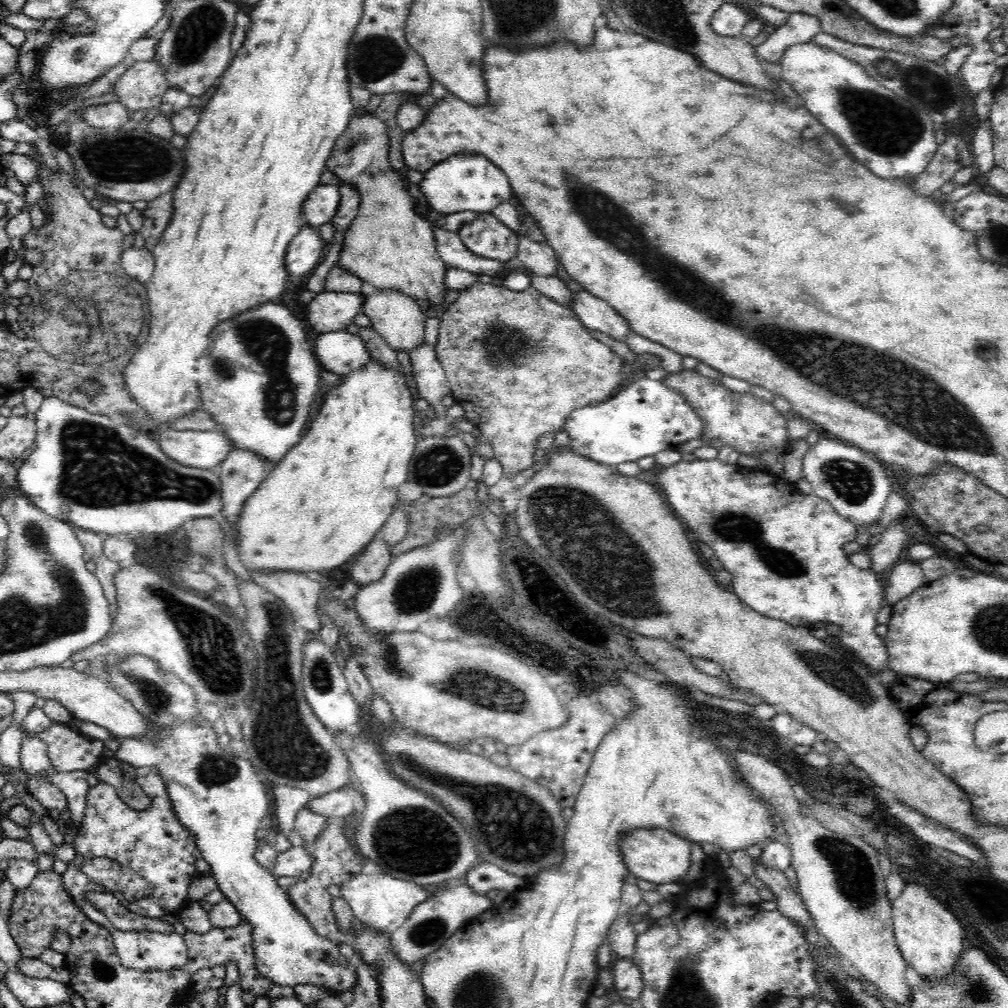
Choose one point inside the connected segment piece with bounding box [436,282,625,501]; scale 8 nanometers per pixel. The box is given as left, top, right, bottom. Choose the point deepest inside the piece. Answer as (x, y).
(518, 363)

